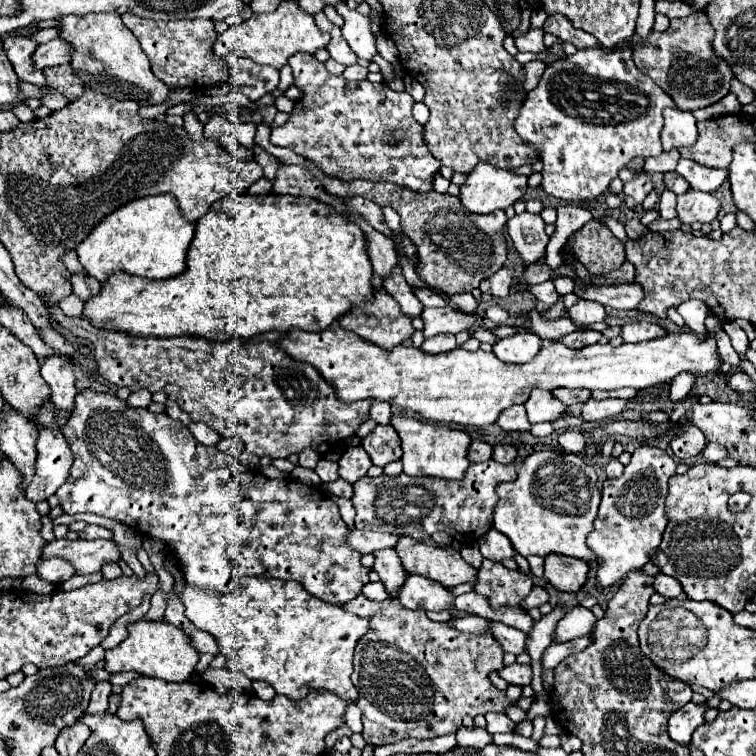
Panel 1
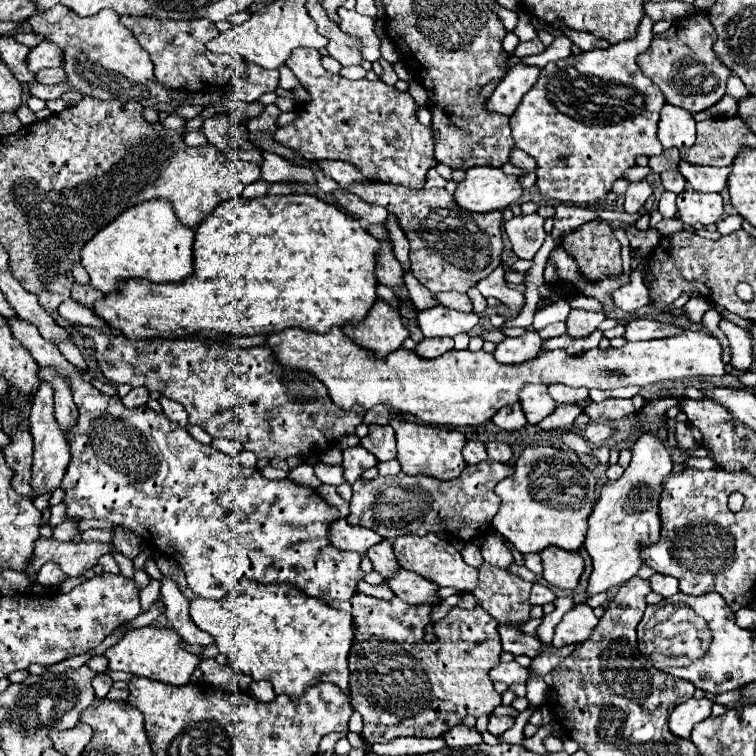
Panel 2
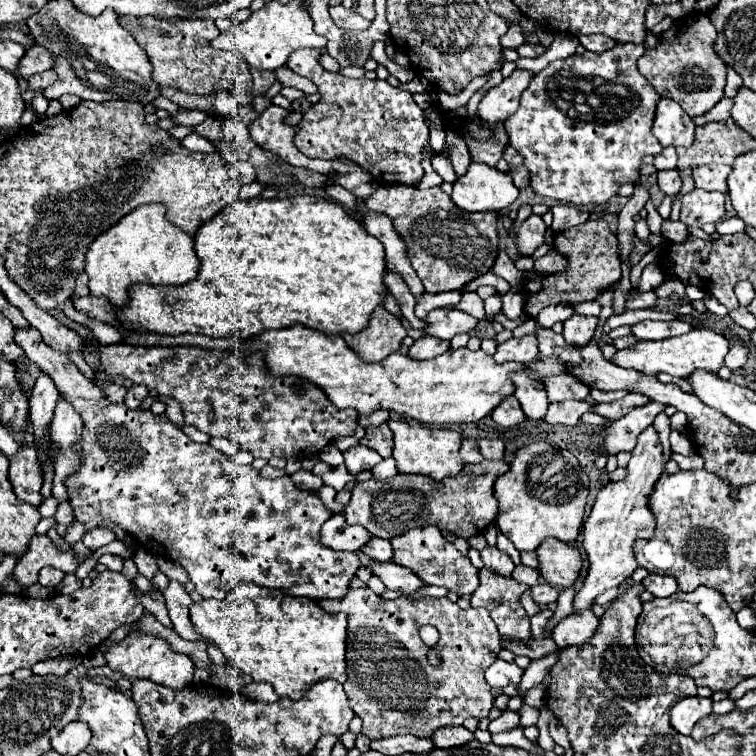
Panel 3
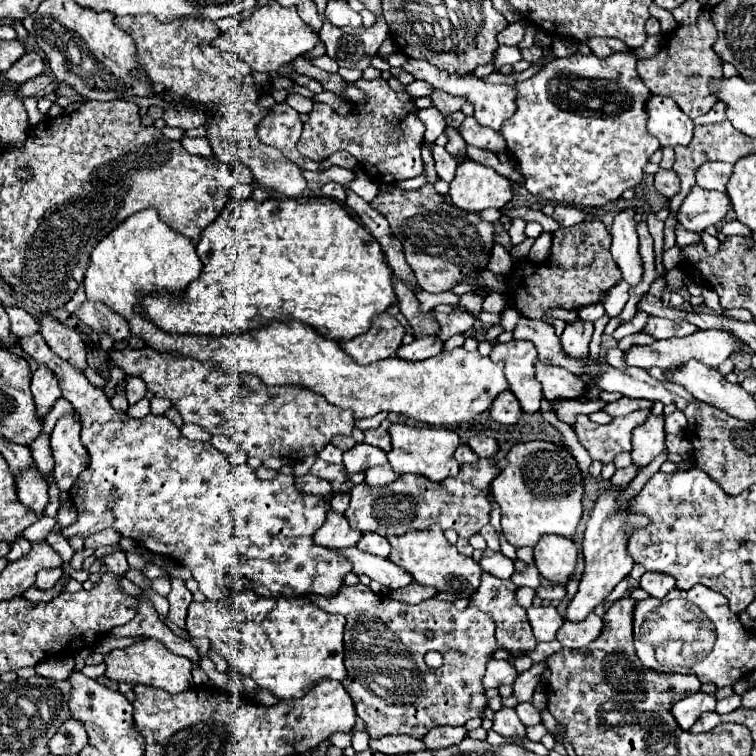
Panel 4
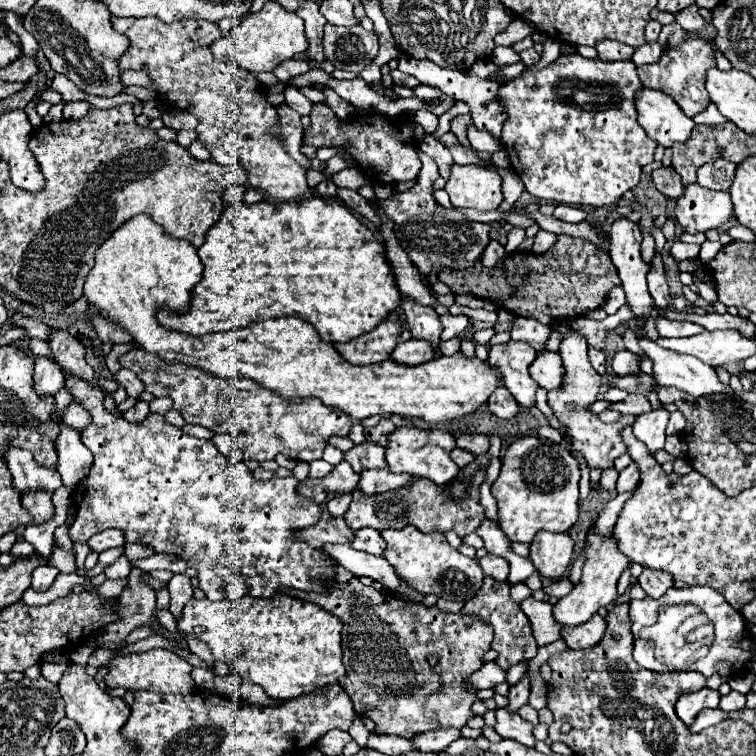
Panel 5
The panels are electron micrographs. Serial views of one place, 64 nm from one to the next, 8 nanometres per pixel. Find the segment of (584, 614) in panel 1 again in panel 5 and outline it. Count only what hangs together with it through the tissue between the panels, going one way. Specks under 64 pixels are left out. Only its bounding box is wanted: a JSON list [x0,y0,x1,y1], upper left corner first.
[562,614,608,650]

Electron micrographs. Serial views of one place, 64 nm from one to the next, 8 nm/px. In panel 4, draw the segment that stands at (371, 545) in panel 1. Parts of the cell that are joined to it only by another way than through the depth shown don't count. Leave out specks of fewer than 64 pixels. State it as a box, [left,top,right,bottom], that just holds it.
[314,510,362,548]

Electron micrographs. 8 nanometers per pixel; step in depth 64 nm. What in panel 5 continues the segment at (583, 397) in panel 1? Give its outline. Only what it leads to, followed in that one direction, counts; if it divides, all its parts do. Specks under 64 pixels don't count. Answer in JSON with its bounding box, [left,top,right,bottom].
[530,352,562,390]

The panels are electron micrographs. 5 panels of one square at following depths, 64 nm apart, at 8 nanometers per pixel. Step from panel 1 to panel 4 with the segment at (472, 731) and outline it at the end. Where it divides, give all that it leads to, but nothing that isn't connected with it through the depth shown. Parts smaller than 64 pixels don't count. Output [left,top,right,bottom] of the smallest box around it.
[424,726,466,750]

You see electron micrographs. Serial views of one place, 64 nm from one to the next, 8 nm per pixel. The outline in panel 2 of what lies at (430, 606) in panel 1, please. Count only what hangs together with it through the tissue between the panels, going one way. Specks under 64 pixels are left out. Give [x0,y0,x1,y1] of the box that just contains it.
[386,568,438,604]

